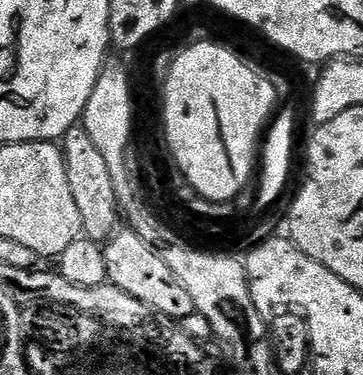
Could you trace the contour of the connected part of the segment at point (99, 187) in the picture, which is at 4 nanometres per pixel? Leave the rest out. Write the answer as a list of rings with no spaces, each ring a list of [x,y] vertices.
[[[83,125],[71,127],[64,134],[62,150],[66,161],[66,181],[70,181],[70,193],[74,195],[78,213],[82,217],[83,234],[96,243],[107,244],[121,226],[122,216],[116,204],[114,181],[110,181],[110,169],[106,169],[102,152],[94,141],[90,141],[90,133],[86,133]]]

